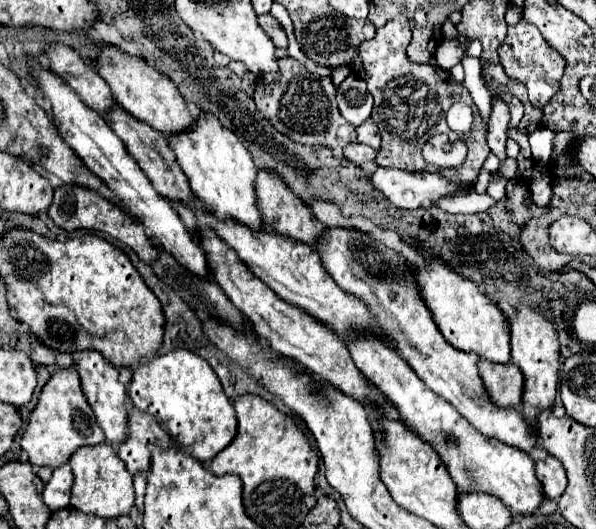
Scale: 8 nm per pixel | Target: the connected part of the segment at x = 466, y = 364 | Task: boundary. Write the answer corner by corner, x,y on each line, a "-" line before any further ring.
331,228
327,234
327,248
319,252
321,262
329,276
349,294
359,296
367,302
371,312
375,312
379,324
389,332
401,358
415,370
415,374
431,388
435,394
445,398
463,418
467,418
483,436
501,440
503,444
515,446
523,452
531,452
537,446
537,436
523,414
515,408
499,408
491,402
483,380
479,376
479,356
461,352
443,340
437,330
433,316
425,308
413,272
409,270
405,258
381,242
371,240
363,232
349,232
343,228

